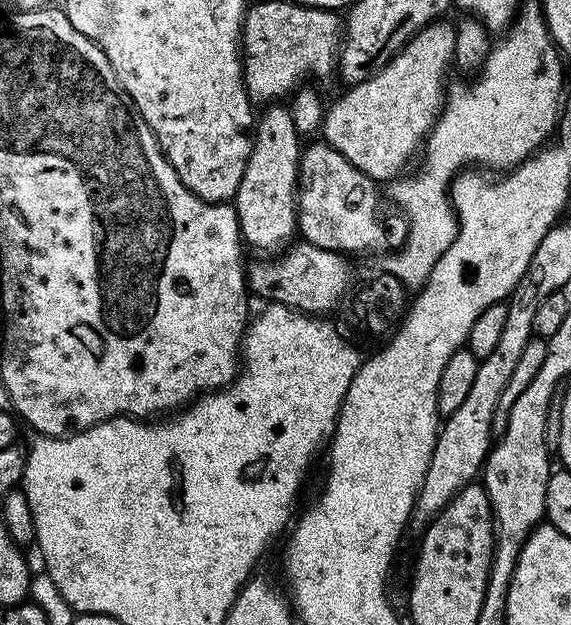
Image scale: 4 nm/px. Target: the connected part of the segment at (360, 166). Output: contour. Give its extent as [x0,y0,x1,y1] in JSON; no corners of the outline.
[321,21,456,182]

